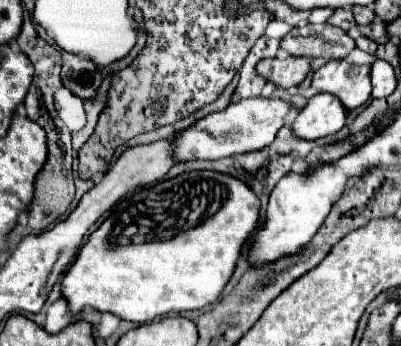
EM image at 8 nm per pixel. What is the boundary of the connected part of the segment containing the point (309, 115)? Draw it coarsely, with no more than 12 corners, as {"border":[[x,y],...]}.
{"border":[[319,93],[291,123],[307,141],[335,135],[347,109],[337,97]]}

